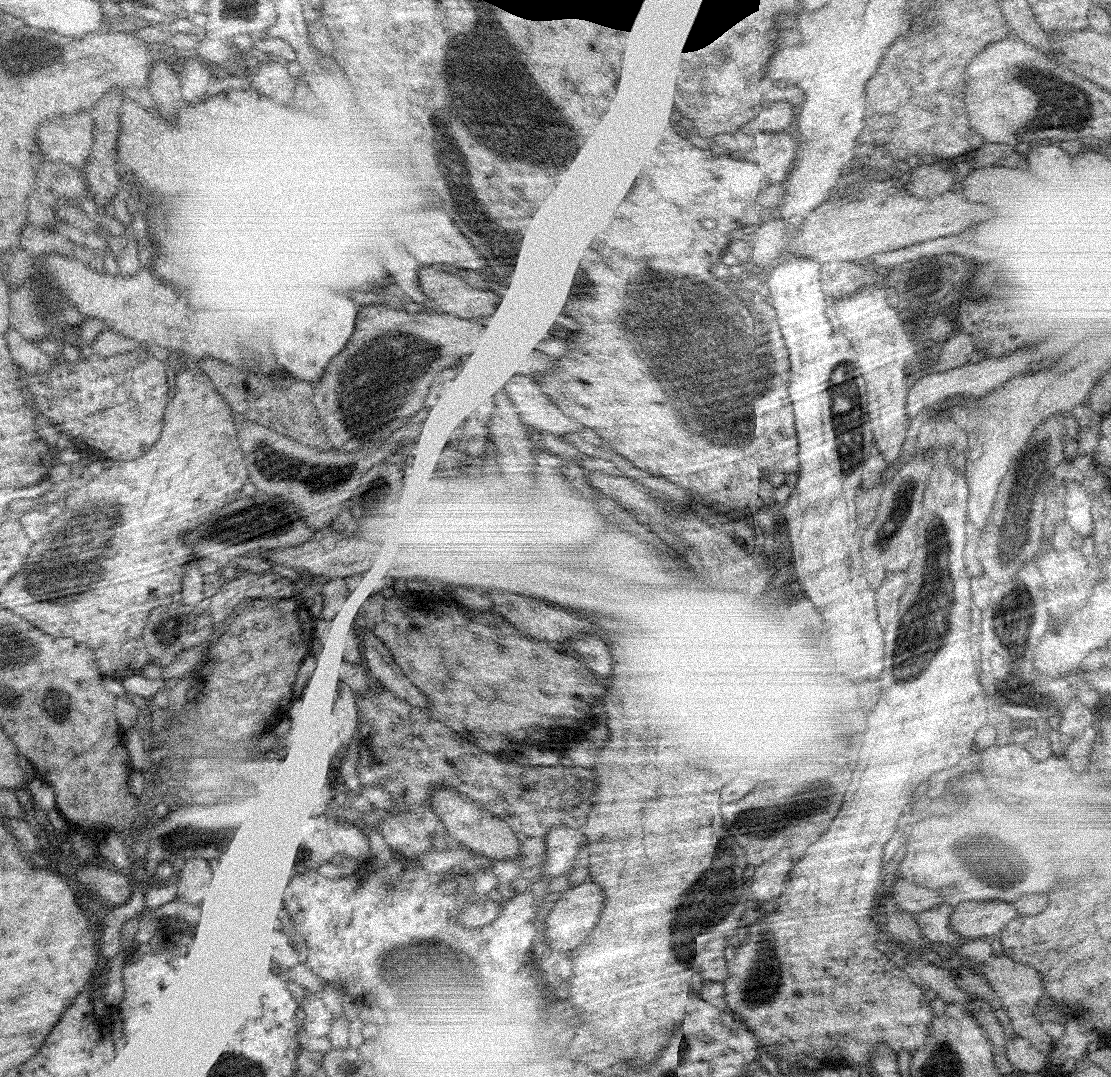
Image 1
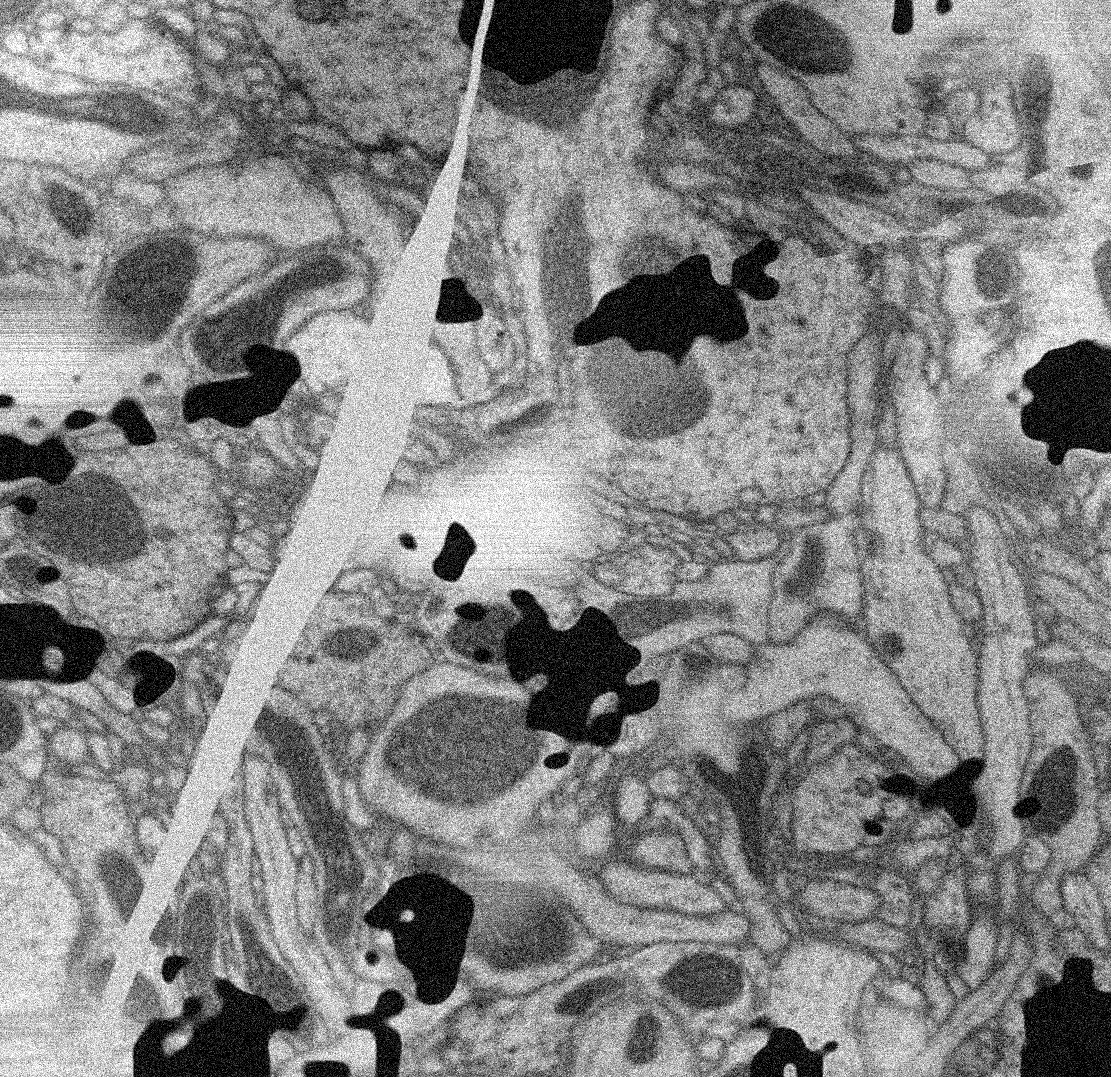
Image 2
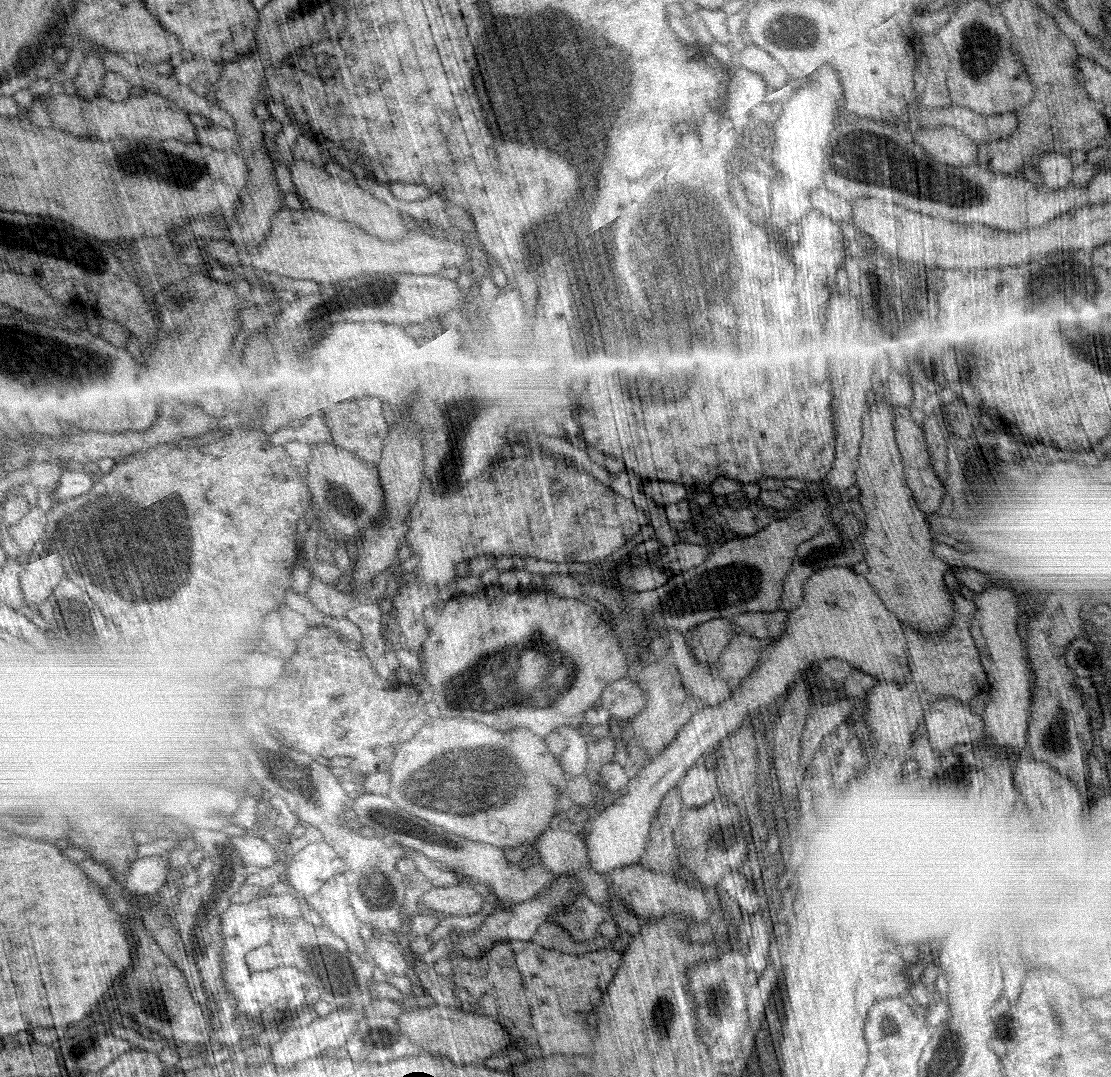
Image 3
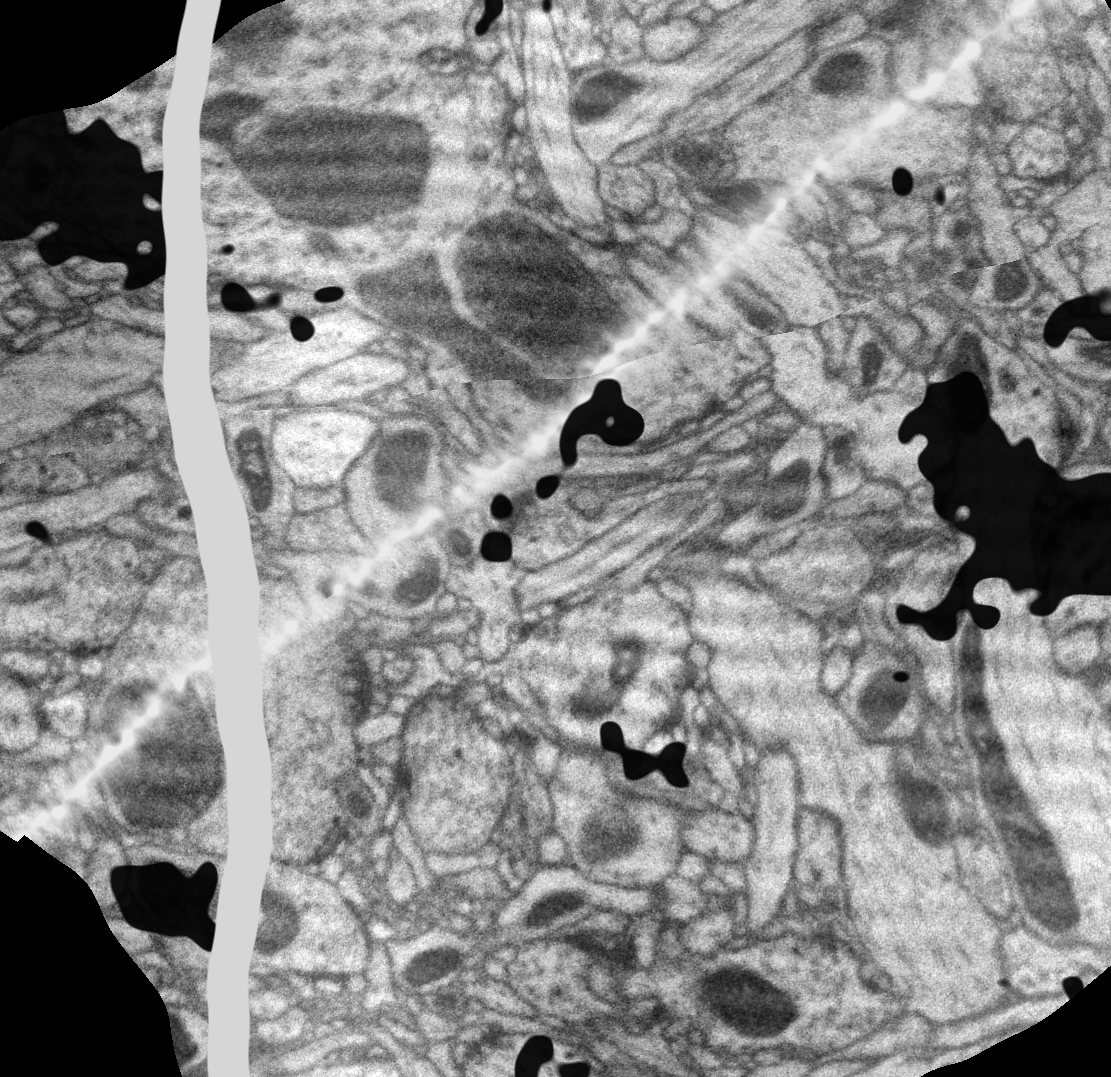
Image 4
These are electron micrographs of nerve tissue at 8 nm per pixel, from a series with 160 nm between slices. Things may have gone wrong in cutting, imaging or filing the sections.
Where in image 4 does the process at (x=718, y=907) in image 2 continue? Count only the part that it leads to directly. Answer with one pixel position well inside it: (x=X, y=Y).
(x=818, y=863)

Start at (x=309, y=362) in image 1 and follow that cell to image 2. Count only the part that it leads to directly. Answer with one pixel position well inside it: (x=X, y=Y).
(x=343, y=360)

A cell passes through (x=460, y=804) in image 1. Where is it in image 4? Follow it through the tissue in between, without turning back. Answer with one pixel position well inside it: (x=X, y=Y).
(x=718, y=835)

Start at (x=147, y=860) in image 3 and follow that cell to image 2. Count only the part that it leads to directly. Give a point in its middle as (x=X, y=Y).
(x=151, y=835)

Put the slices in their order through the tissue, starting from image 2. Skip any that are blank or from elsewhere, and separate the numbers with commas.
2, 3, 4, 1

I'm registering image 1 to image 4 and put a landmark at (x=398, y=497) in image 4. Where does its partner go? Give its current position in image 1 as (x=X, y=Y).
(x=365, y=402)

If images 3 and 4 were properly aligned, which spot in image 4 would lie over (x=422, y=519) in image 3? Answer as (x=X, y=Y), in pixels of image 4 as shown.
(x=455, y=576)

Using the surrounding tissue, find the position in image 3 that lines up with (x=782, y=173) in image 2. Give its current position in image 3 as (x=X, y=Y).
(x=800, y=153)

